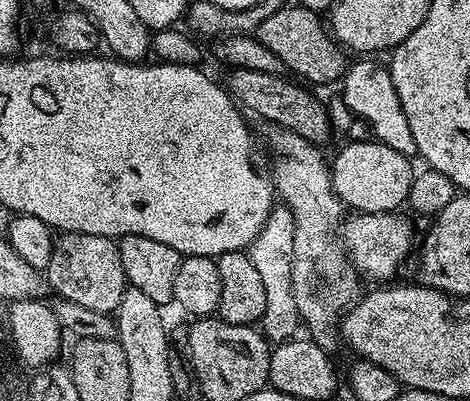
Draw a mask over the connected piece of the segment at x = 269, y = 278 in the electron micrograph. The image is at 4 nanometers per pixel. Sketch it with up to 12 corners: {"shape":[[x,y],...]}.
{"shape":[[274,207],[248,247],[267,291],[259,329],[270,342],[299,329],[291,291],[297,224]]}

